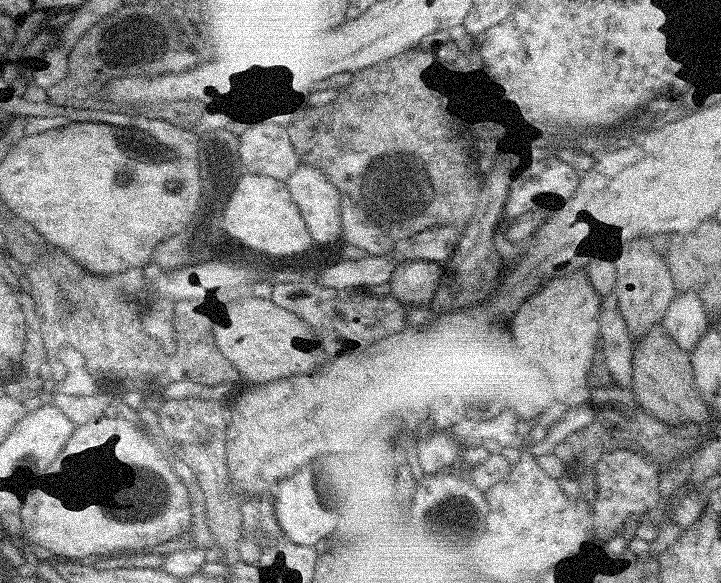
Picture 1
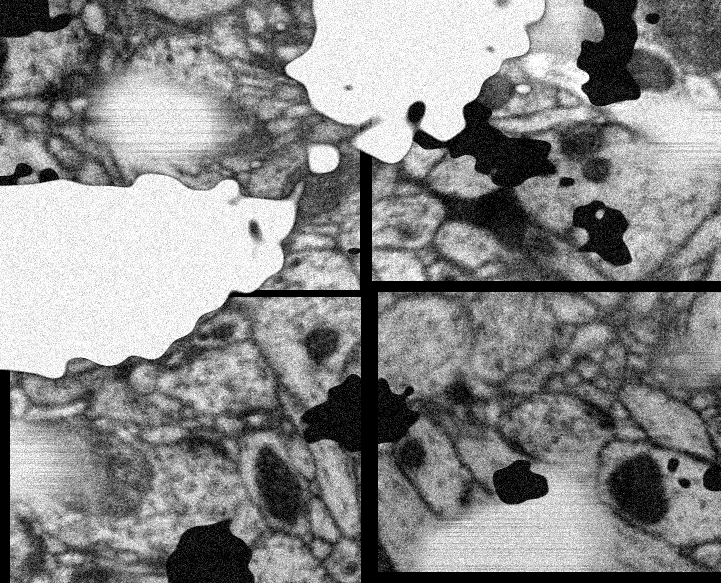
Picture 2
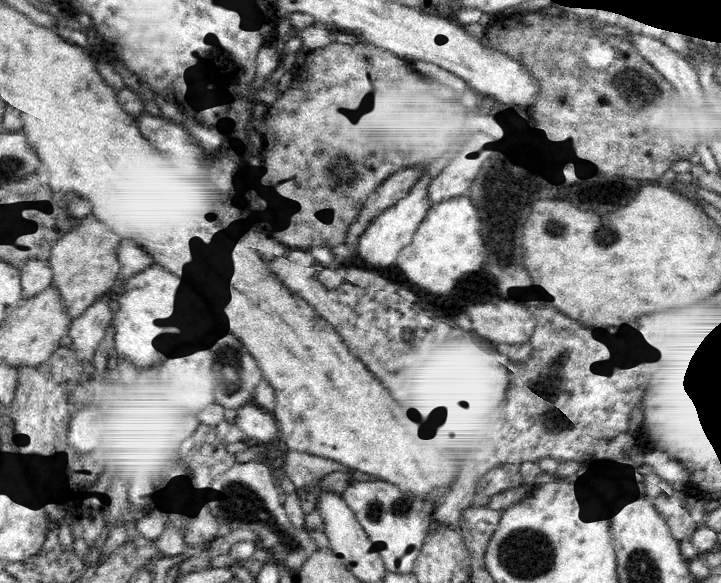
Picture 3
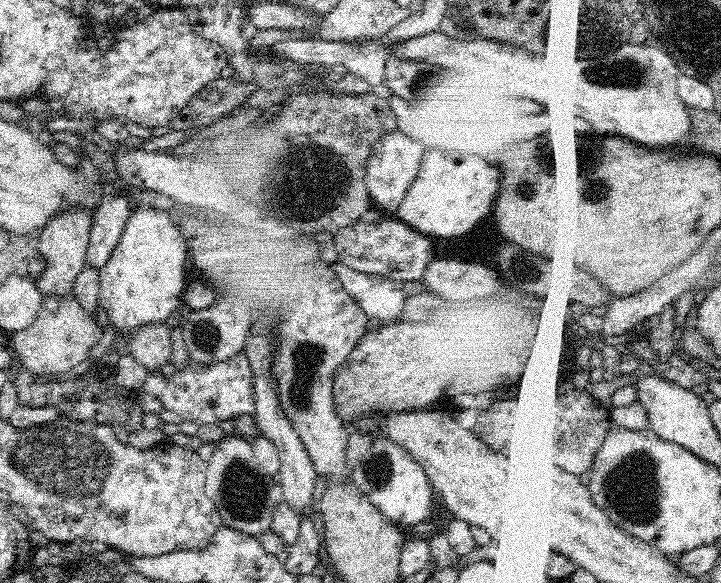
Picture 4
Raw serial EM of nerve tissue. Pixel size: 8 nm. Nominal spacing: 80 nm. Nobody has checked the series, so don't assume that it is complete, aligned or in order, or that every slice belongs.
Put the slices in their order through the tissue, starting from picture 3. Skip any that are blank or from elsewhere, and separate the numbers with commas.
3, 1, 4, 2

